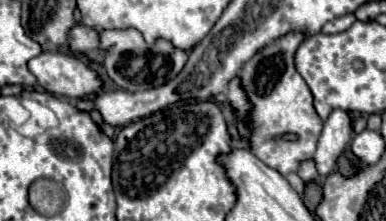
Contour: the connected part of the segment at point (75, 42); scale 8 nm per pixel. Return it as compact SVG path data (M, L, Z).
M73 26L69 32L71 38L71 50L73 52L87 52L95 50L97 60L101 60L101 50L99 50L99 34L87 26Z

